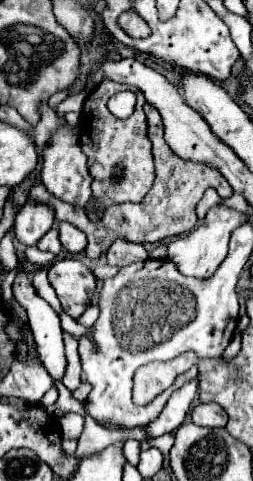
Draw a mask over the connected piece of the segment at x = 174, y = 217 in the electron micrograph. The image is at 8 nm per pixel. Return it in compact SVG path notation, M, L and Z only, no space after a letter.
M146 104L144 112L148 118L148 136L152 140L152 154L156 162L156 180L152 190L146 194L146 198L140 204L116 204L108 208L106 216L100 222L88 222L84 210L60 202L46 190L43 184L35 185L29 193L28 202L31 200L35 203L45 202L50 208L54 208L56 222L70 222L88 236L88 246L86 246L88 260L100 258L100 254L104 254L116 238L124 238L128 242L154 244L164 238L190 232L196 226L194 208L202 198L204 190L214 188L218 190L218 194L232 194L232 186L224 180L224 176L220 176L220 172L216 172L216 168L208 168L208 164L196 164L194 160L180 160L180 156L174 156L174 152L164 142L164 126L156 108L152 108L152 104Z

